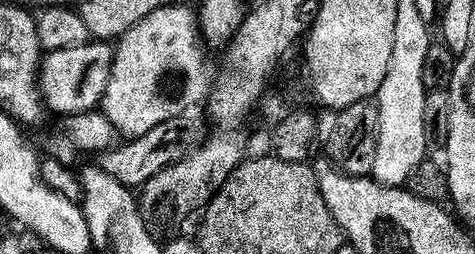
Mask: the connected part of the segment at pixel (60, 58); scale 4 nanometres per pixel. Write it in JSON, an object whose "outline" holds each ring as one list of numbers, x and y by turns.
{"outline":[[90,39,78,47,66,47,58,51,47,52,40,62,40,93,45,106,52,112,69,117,80,112,93,110,105,91,112,66,111,50,102,51,101,42]]}

